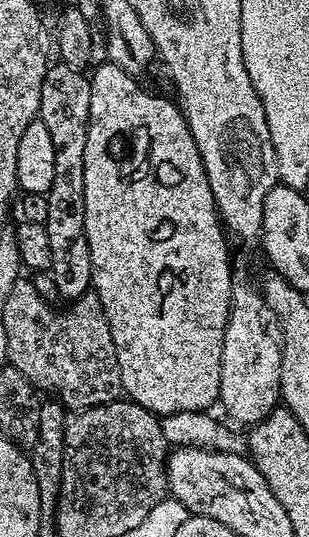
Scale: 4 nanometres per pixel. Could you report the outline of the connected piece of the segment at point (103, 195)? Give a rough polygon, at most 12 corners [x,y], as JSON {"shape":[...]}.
{"shape":[[89,76],[84,229],[122,390],[219,402],[227,232],[182,108]]}

